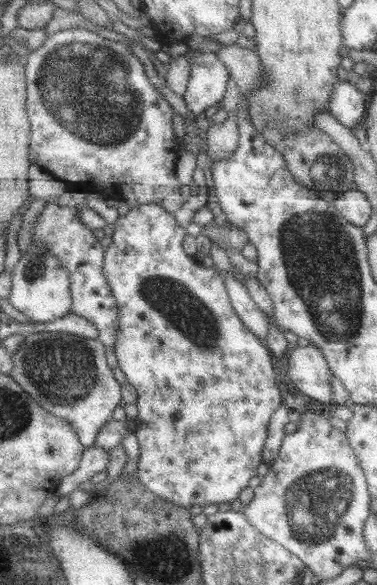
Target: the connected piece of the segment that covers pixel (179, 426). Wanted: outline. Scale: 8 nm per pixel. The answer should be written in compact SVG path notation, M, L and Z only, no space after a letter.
M152 203L133 207L127 215L122 215L116 224L112 243L108 246L104 270L118 298L120 314L122 314L122 331L118 335L116 355L120 367L127 374L127 382L136 386L140 395L138 428L135 432L140 449L137 473L150 490L179 506L204 507L209 504L219 506L240 499L243 492L251 486L252 479L258 476L258 470L262 462L265 462L264 448L270 436L270 424L274 412L282 404L289 402L289 396L282 384L278 383L278 372L276 372L272 349L260 340L260 337L248 327L243 317L236 311L231 293L228 292L226 273L216 267L202 266L195 255L190 256L184 246L186 236L188 236L186 227L176 220L176 213L170 212L164 205Z

